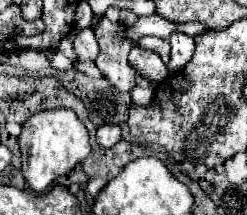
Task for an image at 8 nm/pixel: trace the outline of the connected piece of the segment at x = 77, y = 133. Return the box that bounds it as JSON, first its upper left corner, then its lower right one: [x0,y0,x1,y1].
[17,110,91,192]

